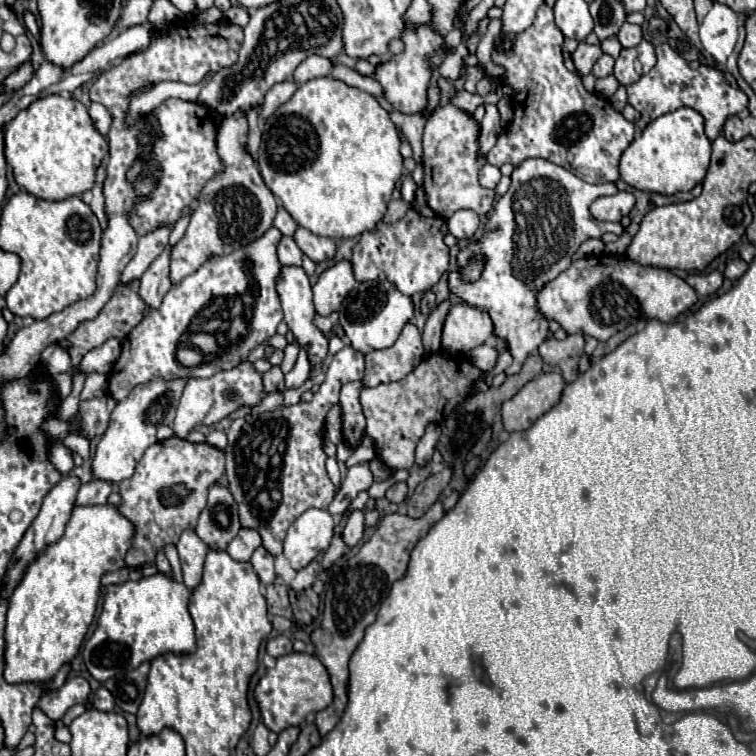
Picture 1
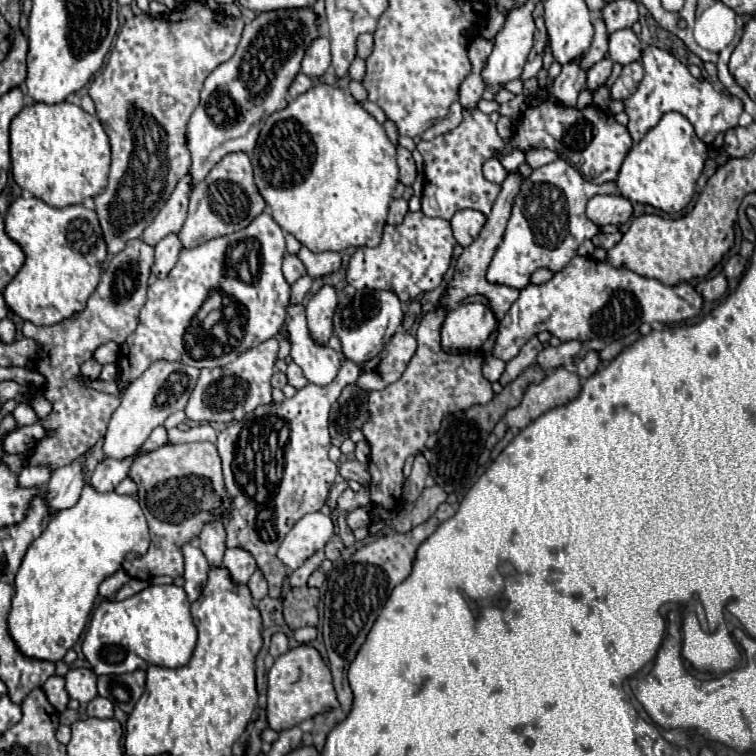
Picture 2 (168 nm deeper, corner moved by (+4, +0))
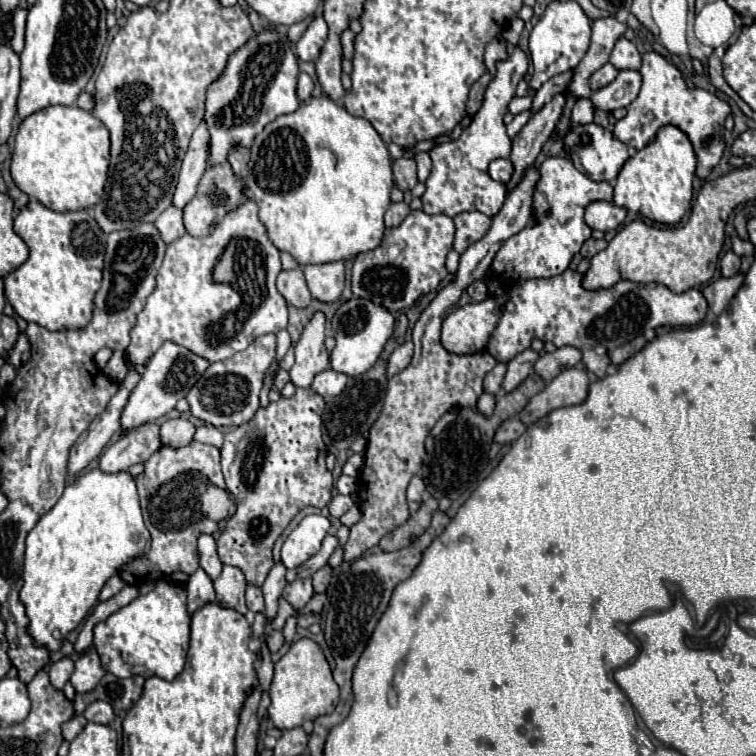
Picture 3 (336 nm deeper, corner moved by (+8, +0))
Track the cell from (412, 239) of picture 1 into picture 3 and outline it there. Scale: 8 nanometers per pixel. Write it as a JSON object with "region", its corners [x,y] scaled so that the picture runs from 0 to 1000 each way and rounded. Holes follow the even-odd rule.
{"region":[[[546,278],[530,299],[512,302],[501,328],[478,333],[470,339],[464,354],[464,384],[475,394],[488,394],[499,402],[507,402],[517,413],[530,413],[544,407],[546,399],[575,384],[583,370],[591,365],[589,339],[599,325],[602,299],[594,286],[567,286],[560,278]],[[515,325],[528,325],[525,339],[515,339]]]}

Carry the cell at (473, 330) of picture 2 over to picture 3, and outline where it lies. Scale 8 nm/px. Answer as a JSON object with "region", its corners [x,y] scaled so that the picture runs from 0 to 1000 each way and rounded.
{"region":[[[652,394],[602,407],[586,426],[586,460],[599,468],[626,468],[639,463],[660,418],[663,405]]]}

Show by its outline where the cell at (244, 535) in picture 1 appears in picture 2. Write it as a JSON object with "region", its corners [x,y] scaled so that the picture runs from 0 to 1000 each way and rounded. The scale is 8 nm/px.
{"region":[[[300,728],[295,749],[303,754],[303,762],[311,772],[327,772],[332,759],[340,754],[335,735],[324,733],[324,728]]]}

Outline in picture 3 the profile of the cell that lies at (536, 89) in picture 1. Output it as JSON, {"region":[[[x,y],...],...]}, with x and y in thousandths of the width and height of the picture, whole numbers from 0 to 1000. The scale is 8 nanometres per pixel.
{"region":[[[787,161],[766,164],[766,167],[758,167],[755,172],[750,172],[747,180],[745,180],[745,196],[753,204],[753,209],[761,217],[761,222],[769,225],[782,238],[811,241],[816,235],[821,220],[832,209],[829,193],[821,185],[813,183],[811,172],[808,169],[798,169],[798,167],[787,164]]]}

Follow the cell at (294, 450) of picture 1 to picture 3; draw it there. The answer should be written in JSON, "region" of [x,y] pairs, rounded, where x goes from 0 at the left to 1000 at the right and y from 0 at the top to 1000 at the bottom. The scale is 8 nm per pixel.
{"region":[[[393,513],[393,519],[385,526],[372,524],[366,532],[356,532],[356,537],[343,540],[335,556],[329,556],[324,563],[313,563],[306,571],[300,571],[298,585],[290,593],[298,640],[313,667],[313,677],[300,688],[298,701],[287,712],[287,730],[295,746],[316,749],[329,772],[345,775],[351,770],[356,754],[364,746],[361,722],[366,712],[377,704],[382,690],[396,680],[396,675],[406,669],[427,672],[438,661],[440,627],[430,616],[433,590],[425,579],[427,540],[430,532],[419,519]]]}

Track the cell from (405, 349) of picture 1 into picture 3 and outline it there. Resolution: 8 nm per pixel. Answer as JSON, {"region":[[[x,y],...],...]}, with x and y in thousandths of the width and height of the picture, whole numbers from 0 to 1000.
{"region":[[[546,452],[528,455],[512,476],[512,497],[517,500],[517,497],[528,495],[544,479],[544,471],[546,471]]]}

